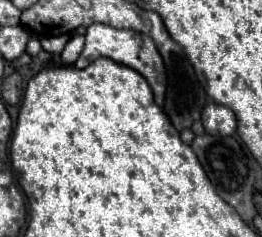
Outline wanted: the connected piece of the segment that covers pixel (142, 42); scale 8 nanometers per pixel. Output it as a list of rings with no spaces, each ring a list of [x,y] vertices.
[[[91,24],[85,32],[85,48],[79,56],[79,60],[75,62],[75,68],[87,68],[91,60],[95,58],[111,58],[113,62],[121,64],[121,66],[129,66],[133,68],[135,72],[139,72],[151,86],[153,94],[155,94],[155,102],[159,106],[163,106],[165,102],[165,88],[167,88],[167,74],[165,74],[165,64],[163,64],[163,58],[161,54],[157,52],[155,48],[155,42],[145,36],[145,34],[139,34],[139,32],[133,32],[133,30],[119,30],[119,28],[113,28],[113,26],[107,26],[107,24]]]

